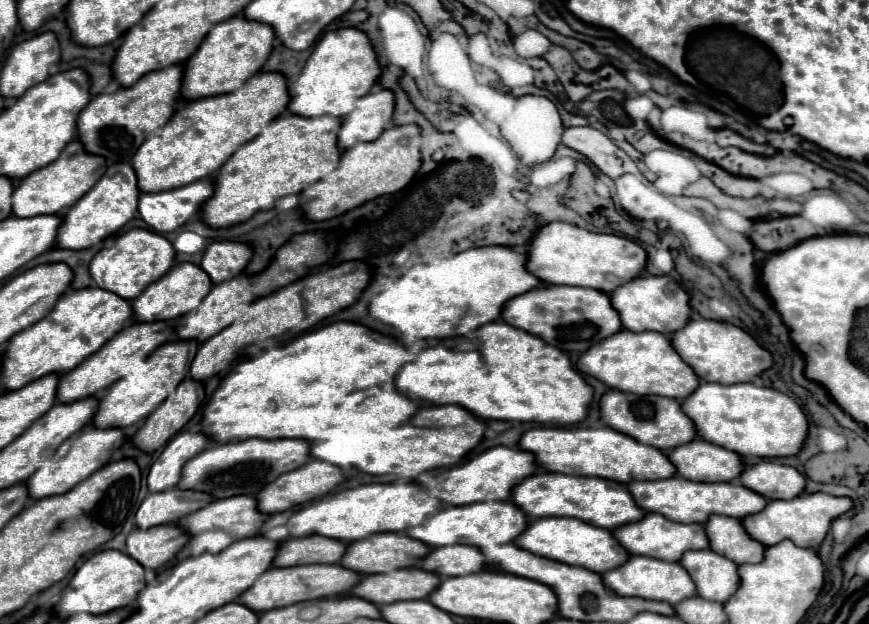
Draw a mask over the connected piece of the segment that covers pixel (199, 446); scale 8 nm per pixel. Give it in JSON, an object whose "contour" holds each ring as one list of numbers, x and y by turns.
{"contour":[[179,432,175,434,161,456,151,464,149,476,147,476,147,488,149,492,163,492,167,488,173,488,179,482,179,472,191,456,197,456,207,448,209,440,201,432]]}

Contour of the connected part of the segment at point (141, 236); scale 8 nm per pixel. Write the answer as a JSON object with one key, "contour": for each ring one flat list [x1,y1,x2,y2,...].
{"contour":[[133,228,125,234,121,234,111,248,103,248,95,254,95,258,89,264,89,274,95,280,95,284,103,290,109,290,125,300,137,298,151,282,159,280,175,262,175,250,169,240,165,240,161,234]]}

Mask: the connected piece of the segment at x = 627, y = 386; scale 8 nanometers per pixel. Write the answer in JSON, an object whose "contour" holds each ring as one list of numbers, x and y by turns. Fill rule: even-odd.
{"contour":[[621,330,599,344,593,344,587,352,577,358,577,370,581,374,589,374,601,380,605,386,631,392,631,394,657,394,675,400,683,400,697,386,699,378,695,372,681,360,681,356,673,350,667,336,659,332,627,332]]}

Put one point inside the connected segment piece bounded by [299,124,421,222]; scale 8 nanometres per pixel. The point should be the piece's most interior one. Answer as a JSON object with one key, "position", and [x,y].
{"position":[384,166]}

